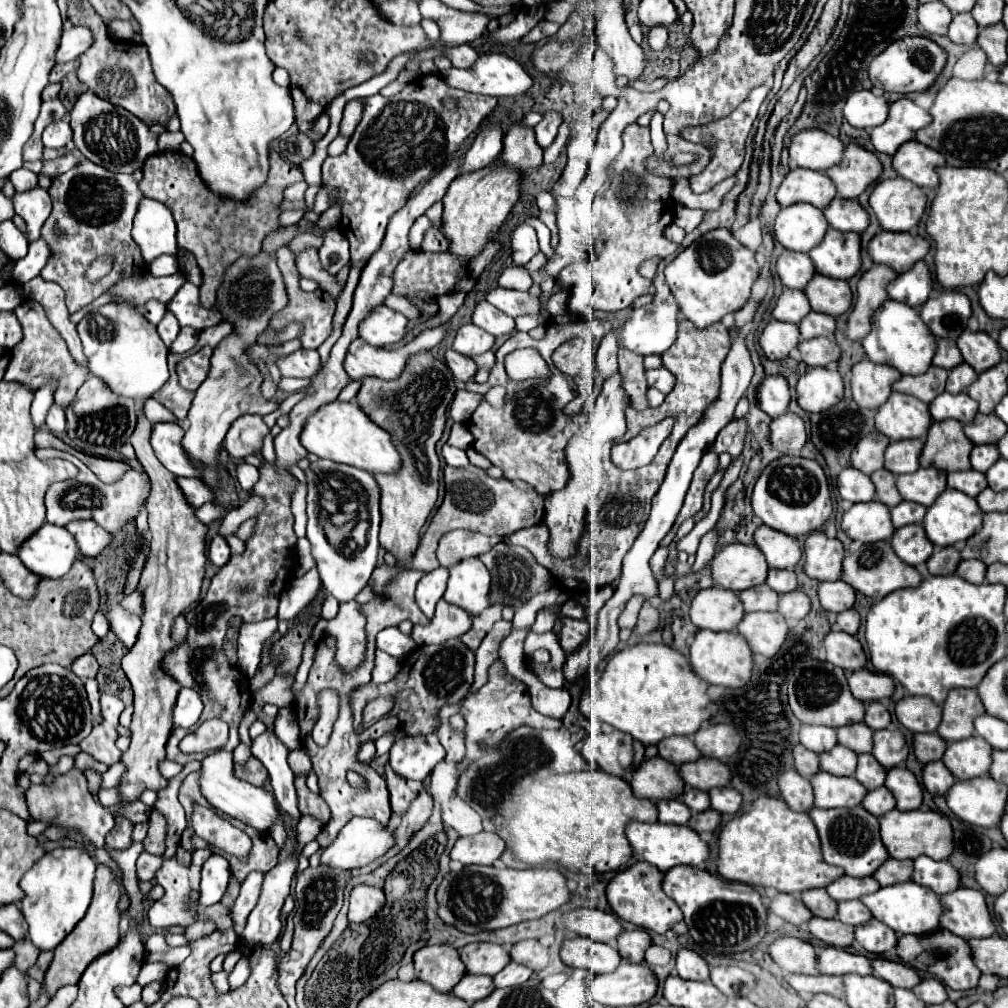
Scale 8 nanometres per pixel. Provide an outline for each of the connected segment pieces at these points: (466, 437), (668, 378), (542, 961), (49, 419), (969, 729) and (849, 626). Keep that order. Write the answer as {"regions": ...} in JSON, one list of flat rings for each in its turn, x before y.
{"regions":[[[452,424,450,428,450,436,448,436,448,444,450,446,456,446,456,448,470,448,470,442,472,440,472,434,468,432,468,428,464,424]],[[664,366,656,370,646,370,646,382,648,382,648,388,656,388,662,394,668,394,674,388,674,374]],[[522,940,522,942,516,942,512,946,512,950,510,950,510,958,516,964,528,966,534,972,546,968,548,962,550,962,548,948,544,948,538,940]],[[52,406,50,408,50,412,46,416,46,428,54,434,66,430,66,410,62,410,62,406]],[[954,688,942,706,942,722,938,726,938,734,946,742,970,738,974,734,972,722,980,714,984,714,984,706,978,698,978,692,970,688]],[[854,608,850,610,844,610,836,616,836,626,848,634,856,634,858,632,858,626,860,626,860,616]]]}

